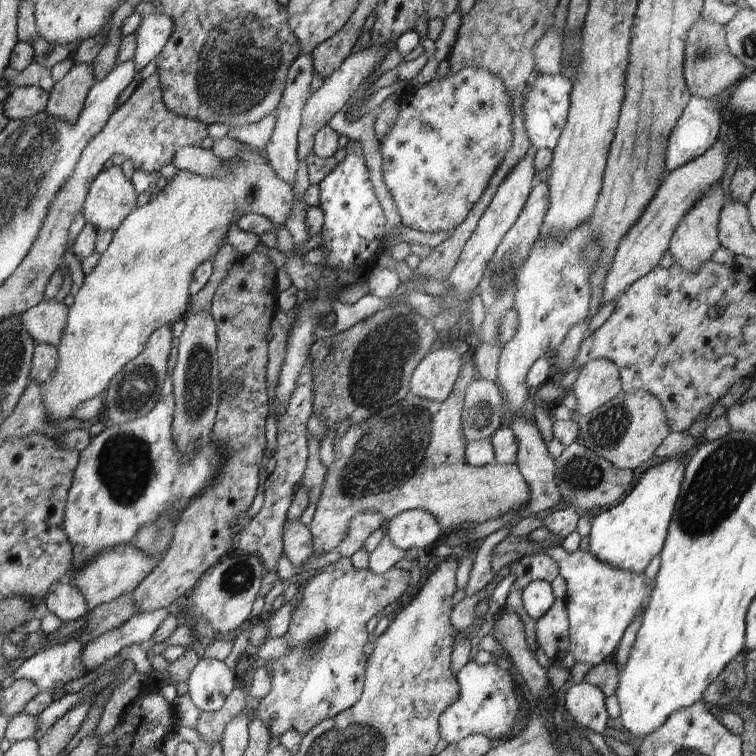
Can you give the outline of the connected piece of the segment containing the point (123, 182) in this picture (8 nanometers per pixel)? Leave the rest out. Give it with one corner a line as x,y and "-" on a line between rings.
113,165
109,169
104,169
98,173
88,189
82,210
85,222
92,224
96,230
116,232
120,224
136,208
136,198
134,184
124,175
120,166

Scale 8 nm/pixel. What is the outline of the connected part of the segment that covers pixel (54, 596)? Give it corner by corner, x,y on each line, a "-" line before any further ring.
56,582
45,596
45,603
61,622
74,622
89,611
82,592
70,582

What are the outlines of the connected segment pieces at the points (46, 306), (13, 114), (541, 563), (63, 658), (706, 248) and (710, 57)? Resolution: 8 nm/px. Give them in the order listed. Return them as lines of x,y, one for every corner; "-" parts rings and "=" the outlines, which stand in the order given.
56,299
43,300
20,315
20,322
35,344
57,347
62,340
68,318
68,307
=
34,86
16,87
3,101
4,114
12,119
25,119
28,116
45,112
49,94
=
536,552
532,556
524,556
510,566
510,574
516,576
511,588
523,589
532,581
542,580
551,583
559,574
559,566
548,554
=
77,640
49,646
36,656
30,656
13,676
15,680
32,680
40,691
54,691
87,671
80,666
82,645
=
721,182
707,188
706,194
696,200
696,204
684,214
684,218
680,220
680,224
676,227
674,234
669,242
668,250
672,254
673,262
676,262
684,272
694,274
704,262
711,260
716,249
720,247
718,240
718,220
720,220
720,212
724,206
724,190
720,186
=
700,15
700,18
692,24
684,53
684,78
691,95
702,98
713,98
726,88
740,82
744,76
748,76
746,67
736,58
728,48
724,26
715,22
708,22

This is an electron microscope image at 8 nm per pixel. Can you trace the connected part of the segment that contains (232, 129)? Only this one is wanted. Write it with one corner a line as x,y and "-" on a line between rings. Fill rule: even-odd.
268,115
260,122
242,124
242,126
229,126
227,136
261,152
270,142
274,124
276,124
276,116

